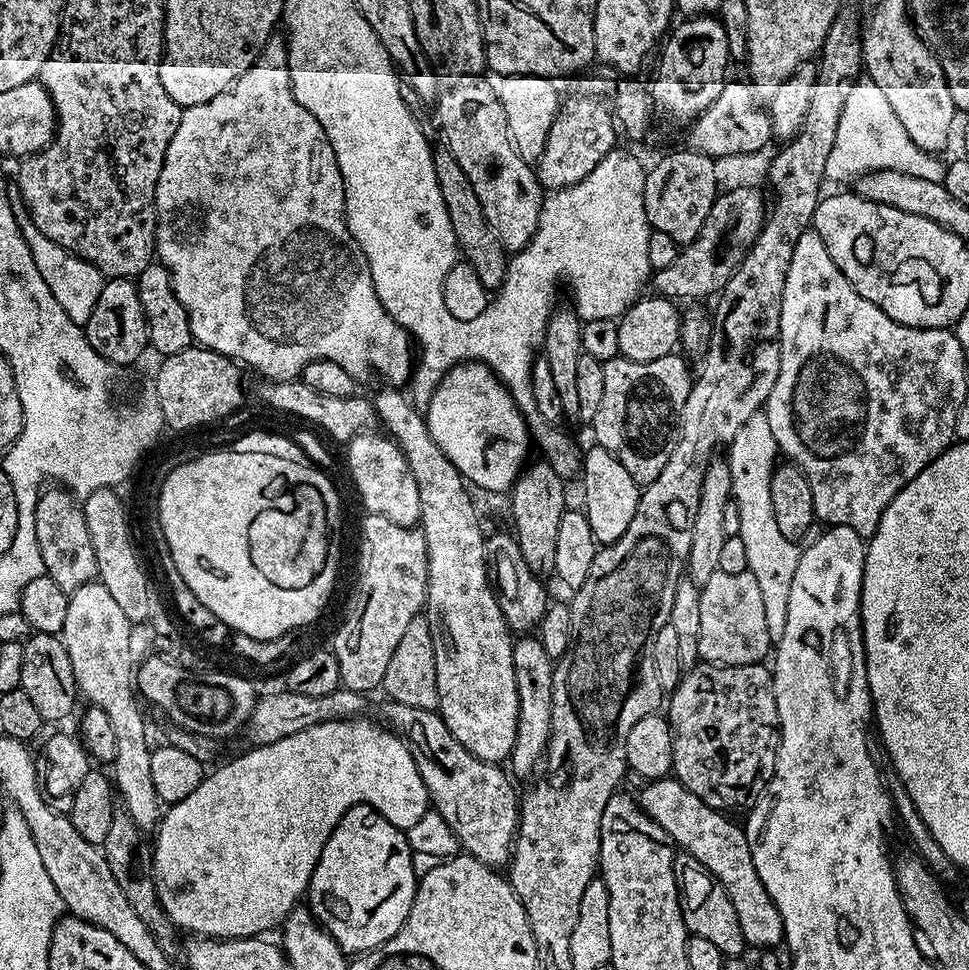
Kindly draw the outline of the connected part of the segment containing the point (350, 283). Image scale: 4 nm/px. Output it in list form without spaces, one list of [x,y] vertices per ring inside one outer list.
[[[272,35],[266,42],[264,49],[260,51],[258,59],[250,66],[250,70],[243,72],[228,88],[223,88],[221,92],[214,94],[214,98],[210,98],[210,102],[202,102],[198,106],[190,106],[181,111],[178,130],[174,130],[174,138],[170,138],[170,146],[166,146],[166,158],[162,166],[162,174],[158,174],[158,190],[156,191],[156,256],[159,263],[164,264],[170,274],[174,294],[178,294],[178,302],[182,302],[182,306],[186,306],[186,314],[190,318],[192,339],[199,347],[214,350],[218,354],[228,356],[230,359],[239,362],[241,365],[247,366],[249,364],[250,367],[257,368],[262,375],[268,376],[264,378],[272,382],[297,379],[303,373],[304,368],[310,366],[310,362],[315,360],[325,360],[342,366],[342,370],[346,370],[346,374],[350,374],[357,382],[363,381],[363,376],[368,376],[371,372],[377,372],[384,379],[383,383],[388,386],[404,386],[411,381],[414,371],[413,341],[410,339],[408,331],[398,322],[394,322],[394,318],[390,318],[390,314],[382,306],[382,302],[374,290],[374,278],[370,270],[370,262],[366,262],[366,254],[362,254],[362,246],[358,246],[354,234],[350,234],[348,219],[344,213],[344,179],[340,173],[336,155],[322,130],[322,126],[318,122],[318,118],[314,118],[314,114],[310,114],[310,110],[306,110],[306,106],[302,106],[294,98],[290,86],[290,74],[288,73],[288,46],[283,35]]]

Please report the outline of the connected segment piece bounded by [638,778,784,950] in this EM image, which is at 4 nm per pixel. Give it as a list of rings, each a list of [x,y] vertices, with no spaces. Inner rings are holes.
[[[675,778],[649,780],[638,795],[640,809],[646,813],[662,830],[666,830],[669,840],[681,853],[698,858],[714,879],[723,886],[730,902],[734,902],[734,914],[738,914],[738,926],[742,926],[745,945],[752,944],[759,950],[772,950],[784,938],[784,919],[774,906],[750,854],[748,836],[743,827],[732,820],[727,820],[725,813],[718,808],[711,808],[698,794],[686,790]]]

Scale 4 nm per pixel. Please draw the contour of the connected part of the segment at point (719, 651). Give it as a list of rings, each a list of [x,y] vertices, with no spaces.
[[[718,571],[714,574],[710,574],[708,581],[700,585],[700,614],[702,622],[702,630],[698,634],[698,650],[700,651],[700,660],[709,664],[725,664],[726,666],[738,666],[739,664],[758,664],[765,658],[764,655],[769,655],[770,649],[774,644],[774,637],[766,630],[766,609],[762,602],[762,590],[758,586],[757,580],[754,578],[754,574],[750,574],[748,571],[742,574],[726,574],[725,572]]]

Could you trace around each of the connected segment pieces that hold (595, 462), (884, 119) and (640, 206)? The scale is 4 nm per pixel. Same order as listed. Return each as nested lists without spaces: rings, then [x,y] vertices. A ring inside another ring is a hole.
[[[592,446],[592,449],[583,453],[584,471],[584,504],[582,510],[590,522],[590,530],[594,530],[594,538],[597,545],[612,544],[622,534],[626,534],[626,526],[634,518],[634,510],[638,510],[638,502],[642,491],[641,485],[630,478],[630,470],[610,454],[610,450],[599,446]]]
[[[857,78],[852,81],[852,89],[846,94],[846,102],[838,118],[834,146],[826,157],[825,181],[851,181],[855,177],[865,176],[868,172],[904,168],[904,148],[906,149],[906,137],[902,122],[898,122],[898,114],[894,114],[890,102],[886,102],[882,95],[882,90],[878,90],[872,80]]]
[[[617,146],[598,162],[598,166],[594,166],[594,170],[590,170],[590,174],[586,174],[582,182],[569,188],[557,188],[545,195],[540,205],[538,230],[532,235],[531,242],[511,257],[510,300],[520,300],[520,308],[544,308],[546,318],[546,312],[553,312],[557,303],[556,283],[568,280],[572,287],[574,311],[581,321],[586,321],[594,318],[616,320],[625,308],[640,299],[650,280],[646,258],[650,225],[644,205],[645,175],[646,164],[623,146]]]

